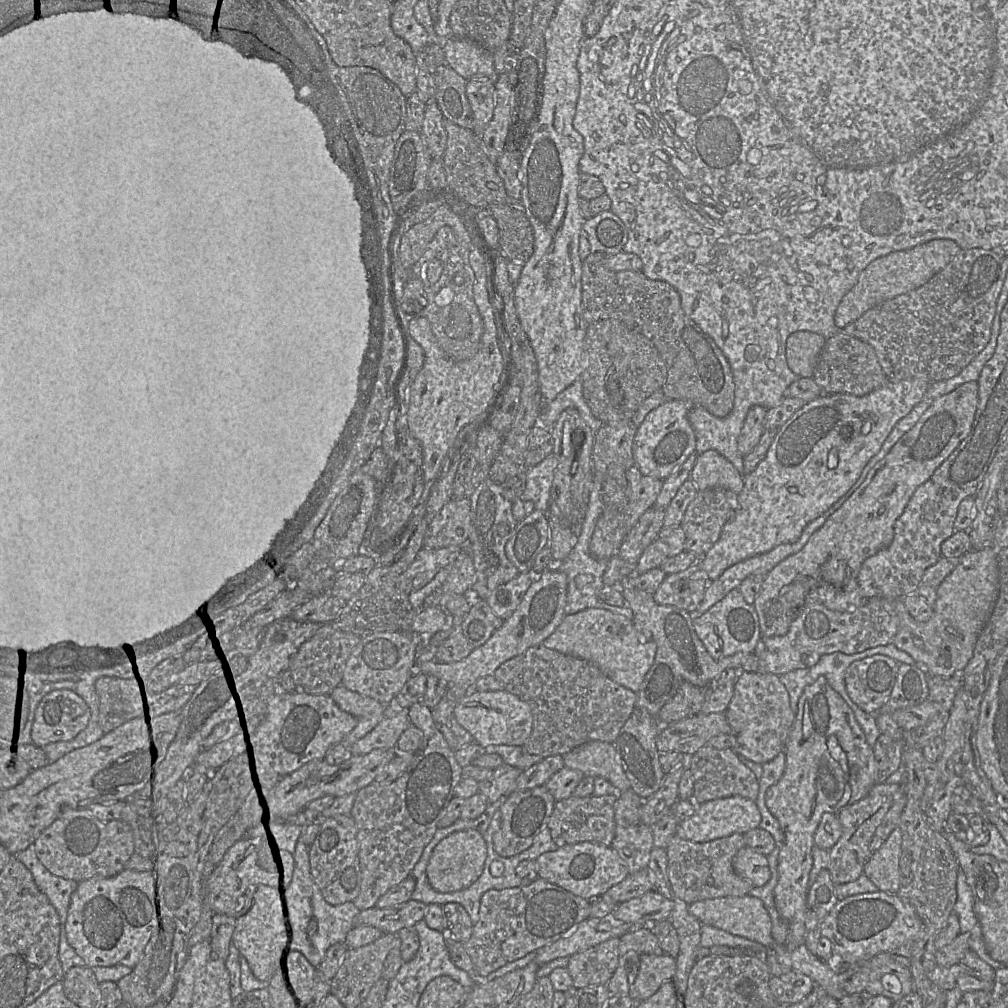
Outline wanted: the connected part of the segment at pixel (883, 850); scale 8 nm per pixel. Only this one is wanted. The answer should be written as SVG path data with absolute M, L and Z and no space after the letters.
M895 828L884 844L870 855L864 865L863 873L880 891L898 894L901 884L900 858L902 832Z

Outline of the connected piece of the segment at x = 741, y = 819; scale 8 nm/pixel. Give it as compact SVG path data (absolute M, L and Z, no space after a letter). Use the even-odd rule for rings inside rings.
M740 796L711 800L697 805L693 816L678 823L676 835L696 843L710 842L732 834L745 834L759 827L761 814L757 804Z

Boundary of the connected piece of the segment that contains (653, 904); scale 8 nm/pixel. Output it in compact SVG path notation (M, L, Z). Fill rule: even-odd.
M651 890L617 905L612 917L632 927L648 927L652 923L669 919L672 910L673 902L670 899Z

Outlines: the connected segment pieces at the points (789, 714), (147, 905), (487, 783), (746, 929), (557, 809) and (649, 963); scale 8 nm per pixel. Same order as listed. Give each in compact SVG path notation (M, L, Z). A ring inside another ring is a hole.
M752 671L738 673L734 694L725 715L734 737L734 751L739 756L761 765L785 751L789 733L795 722L789 694L779 676Z
M123 869L110 878L93 878L77 884L71 894L64 930L69 945L85 961L86 966L93 968L124 965L135 968L144 955L156 925L152 893L151 874L129 869Z
M503 763L483 781L478 782L478 793L487 798L487 802L494 803L510 794L510 788L515 785L522 771L516 767Z
M745 895L706 899L689 904L688 910L701 924L720 928L731 934L756 941L765 947L782 946L773 939L770 915L764 903L757 897Z
M616 795L577 797L555 802L547 828L558 847L579 842L595 842L611 846L615 836L614 802Z
M642 954L637 977L628 995L635 1004L654 995L660 986L677 974L676 959L668 954Z

